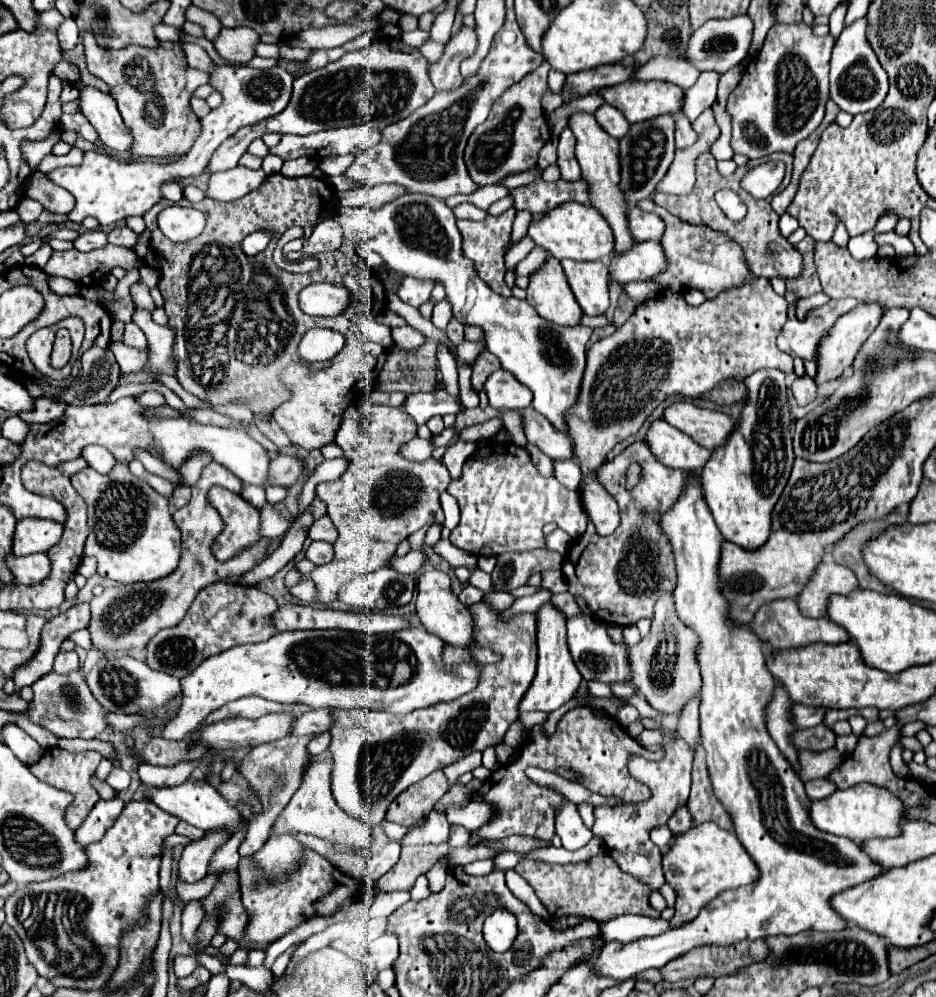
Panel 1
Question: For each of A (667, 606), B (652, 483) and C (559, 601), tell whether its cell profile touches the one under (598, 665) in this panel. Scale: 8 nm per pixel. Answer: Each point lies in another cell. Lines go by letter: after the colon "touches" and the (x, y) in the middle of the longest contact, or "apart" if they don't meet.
A: touches (630, 665)
B: touches (598, 618)
C: touches (574, 617)

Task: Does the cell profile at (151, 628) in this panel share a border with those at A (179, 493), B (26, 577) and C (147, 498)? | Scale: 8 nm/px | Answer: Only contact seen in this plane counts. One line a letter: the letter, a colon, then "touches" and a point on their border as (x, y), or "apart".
A: touches (184, 504)
B: apart
C: touches (176, 564)

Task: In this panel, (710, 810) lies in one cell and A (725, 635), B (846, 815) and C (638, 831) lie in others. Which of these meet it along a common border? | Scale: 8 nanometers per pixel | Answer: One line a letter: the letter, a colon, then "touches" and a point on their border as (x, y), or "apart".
A: touches (712, 788)
B: apart
C: touches (690, 778)

